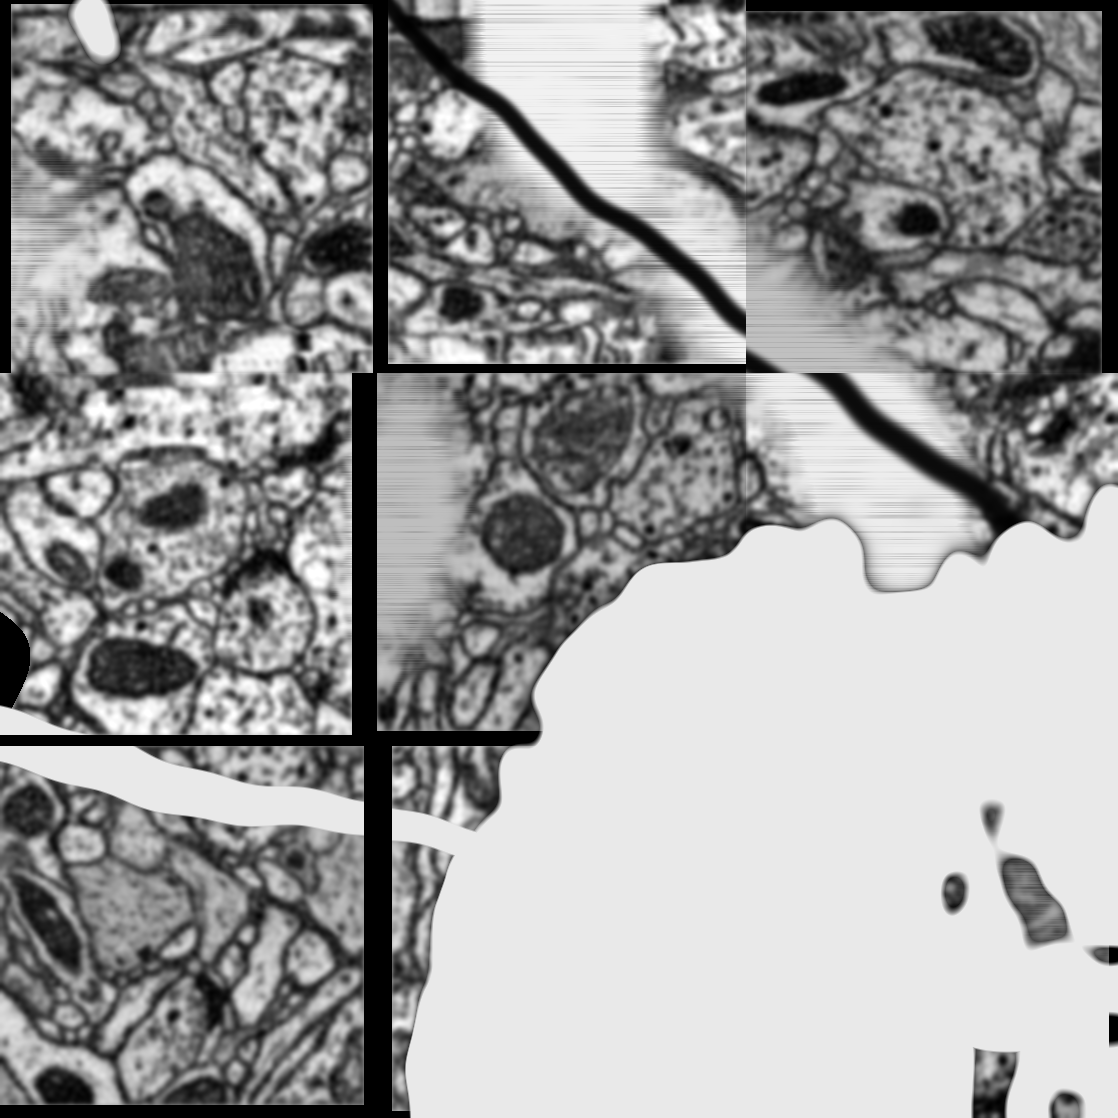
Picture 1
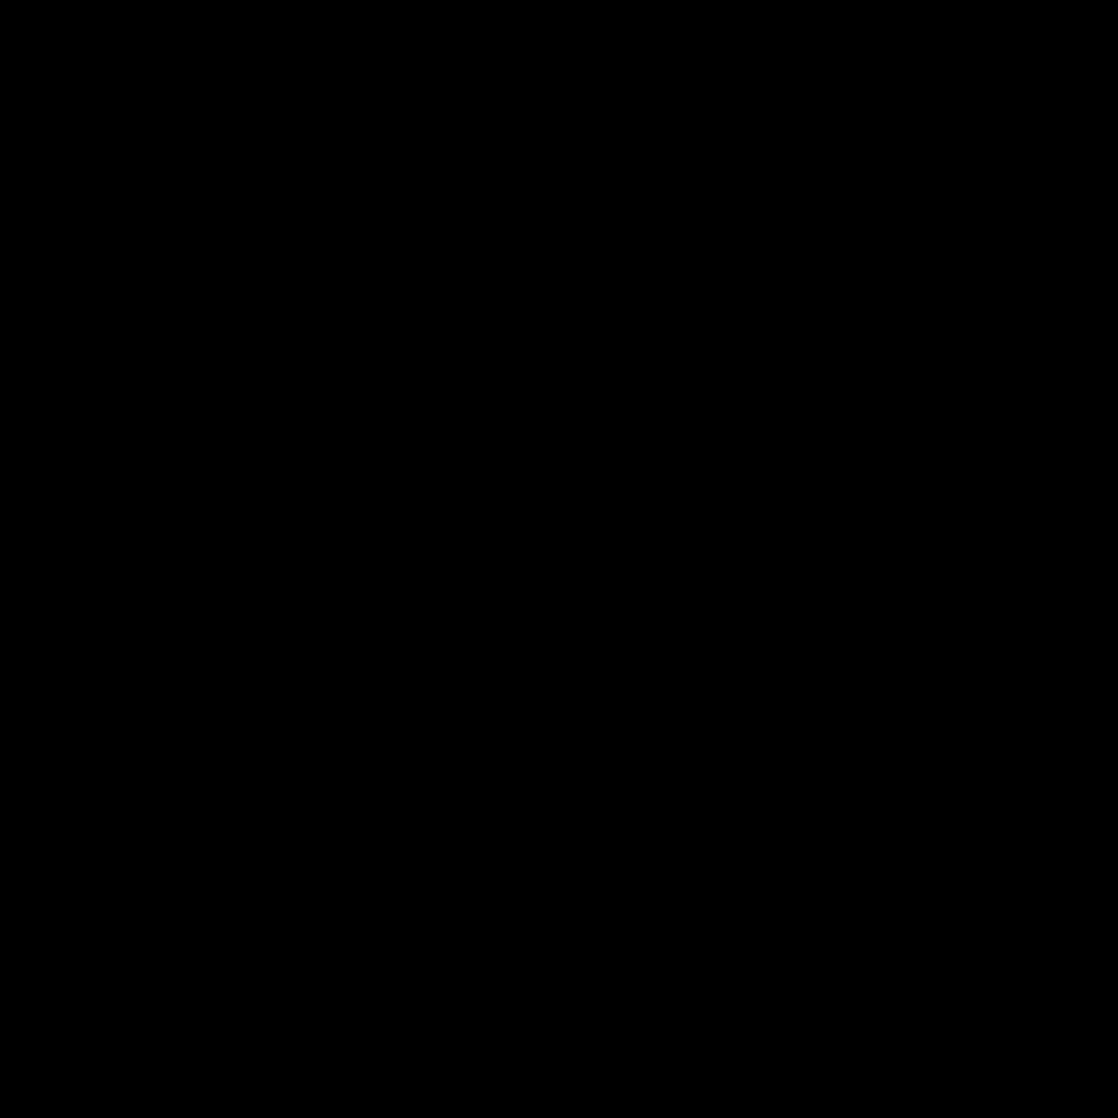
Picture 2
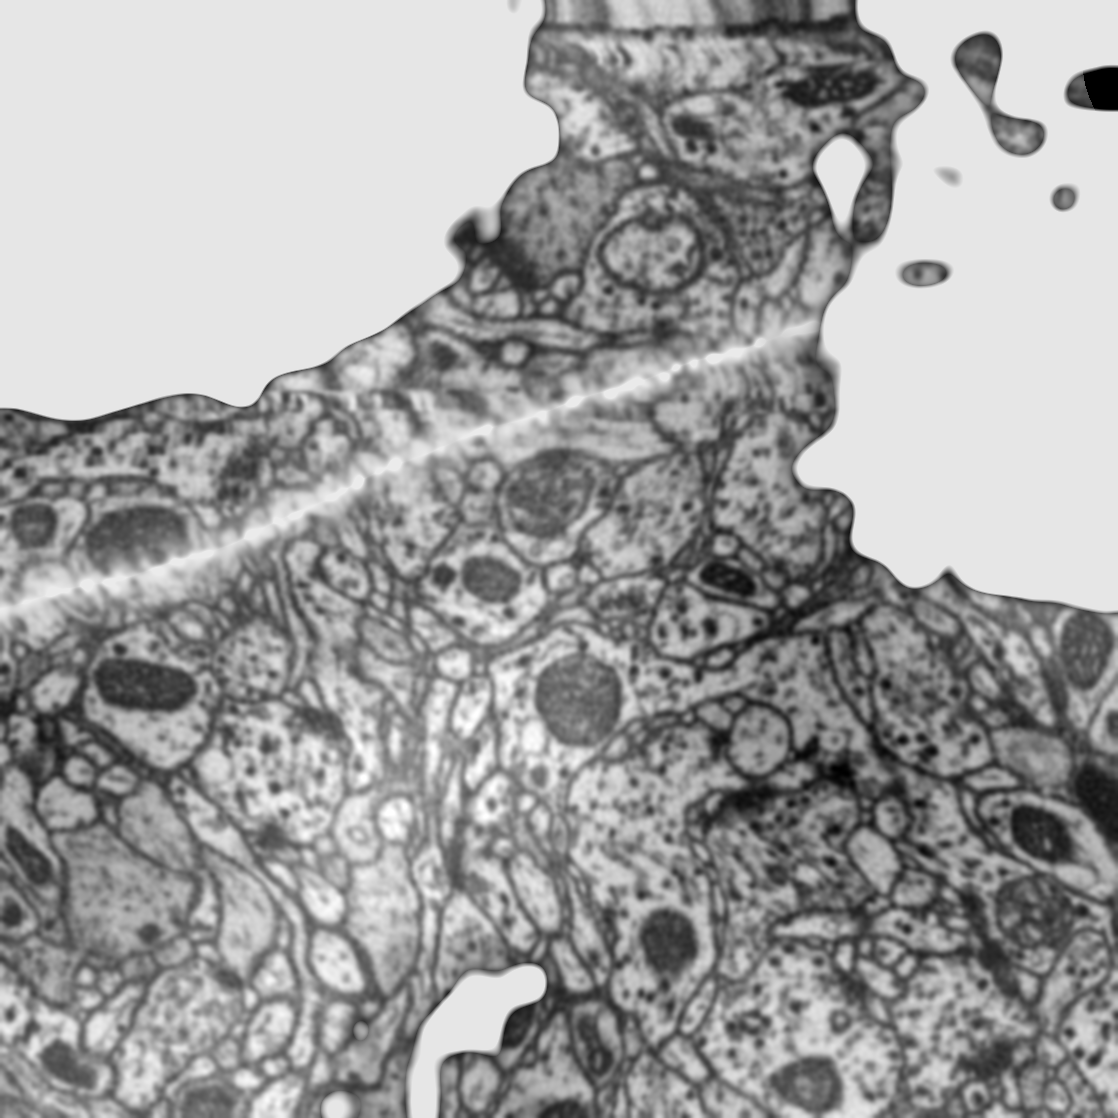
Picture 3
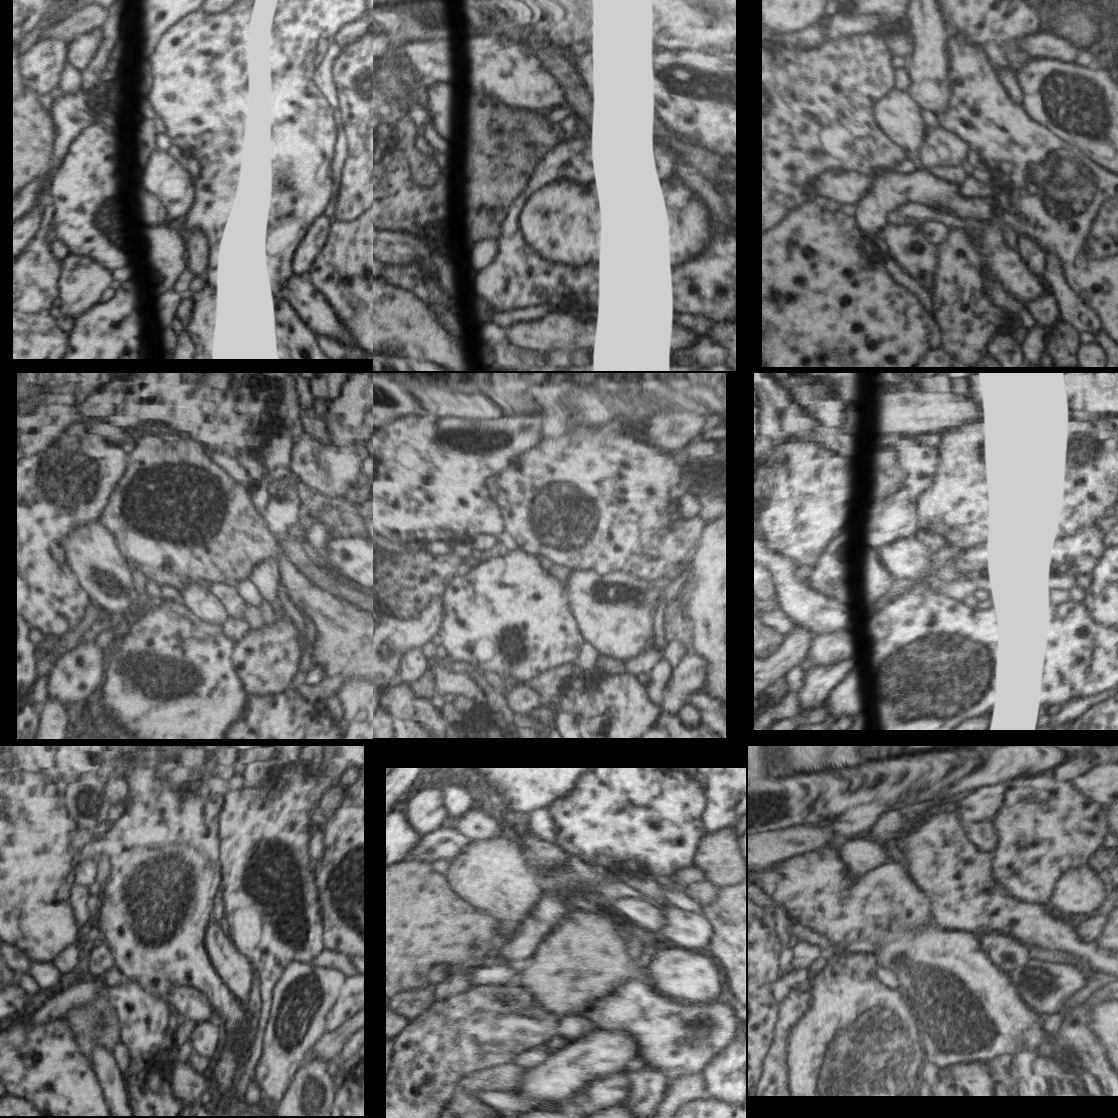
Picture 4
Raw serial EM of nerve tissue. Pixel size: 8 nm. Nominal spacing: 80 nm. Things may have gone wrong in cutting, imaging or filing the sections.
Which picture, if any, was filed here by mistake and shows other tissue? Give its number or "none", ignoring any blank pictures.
none

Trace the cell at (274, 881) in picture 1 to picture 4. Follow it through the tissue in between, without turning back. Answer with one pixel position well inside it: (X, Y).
(691, 930)

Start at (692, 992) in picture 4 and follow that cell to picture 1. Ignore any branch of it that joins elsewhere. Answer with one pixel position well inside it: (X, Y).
(311, 960)

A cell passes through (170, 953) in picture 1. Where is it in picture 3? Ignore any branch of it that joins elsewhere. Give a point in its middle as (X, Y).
(206, 918)

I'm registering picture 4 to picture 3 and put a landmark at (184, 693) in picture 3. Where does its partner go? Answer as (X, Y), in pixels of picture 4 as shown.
(199, 685)

